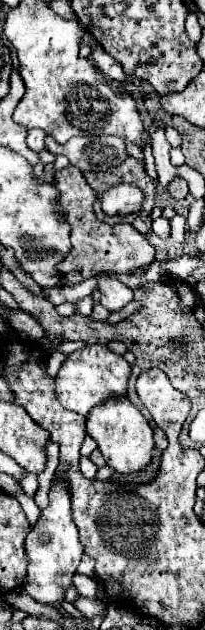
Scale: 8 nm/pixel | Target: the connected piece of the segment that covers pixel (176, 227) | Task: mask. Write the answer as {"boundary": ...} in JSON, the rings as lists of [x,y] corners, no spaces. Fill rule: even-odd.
{"boundary":[[[175,215],[170,220],[170,225],[172,228],[171,236],[176,242],[179,242],[181,246],[183,246],[185,242],[184,233],[185,233],[185,226],[186,226],[186,219],[181,215]]]}

